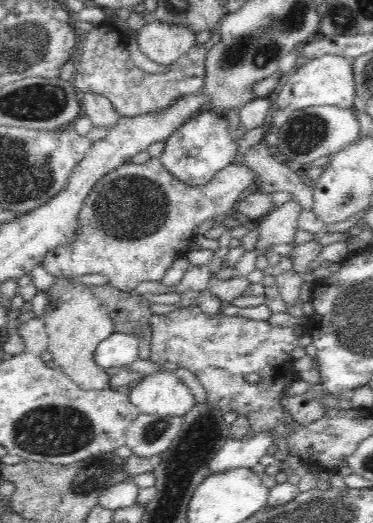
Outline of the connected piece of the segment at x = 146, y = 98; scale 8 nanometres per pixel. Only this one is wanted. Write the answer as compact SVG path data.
M109 19L85 34L75 57L77 71L72 82L75 92L99 94L107 98L120 117L135 119L147 114L158 114L170 108L177 100L200 92L205 75L207 48L203 44L191 47L163 73L145 72L135 66L128 44Z

